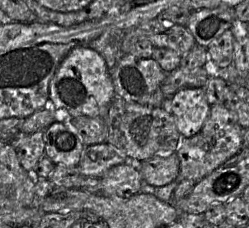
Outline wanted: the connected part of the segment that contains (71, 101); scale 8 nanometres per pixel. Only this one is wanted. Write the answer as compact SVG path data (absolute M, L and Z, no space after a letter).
M88 46L73 48L62 60L49 85L49 105L53 110L66 110L73 118L80 116L106 116L106 111L116 97L111 73L104 58Z

